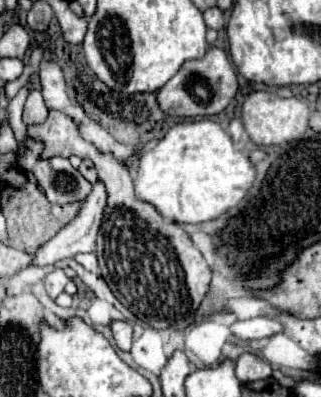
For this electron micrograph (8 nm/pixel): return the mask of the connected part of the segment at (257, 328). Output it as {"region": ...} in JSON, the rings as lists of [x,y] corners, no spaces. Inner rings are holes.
{"region":[[[257,316],[257,318],[235,322],[231,328],[233,334],[241,340],[259,340],[259,338],[269,338],[279,334],[283,330],[283,324],[267,316]]]}

